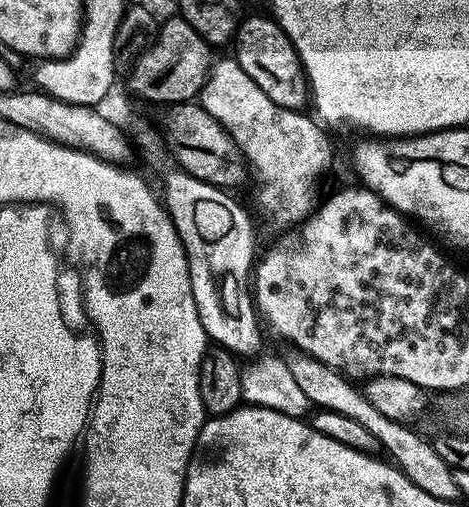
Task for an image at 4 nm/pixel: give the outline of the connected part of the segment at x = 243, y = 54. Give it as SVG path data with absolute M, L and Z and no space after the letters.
M246 16L242 20L241 26L237 28L236 45L235 59L239 63L239 67L243 67L243 71L247 71L247 75L251 75L252 81L267 94L267 99L271 99L271 103L284 109L296 110L300 110L304 106L301 105L304 101L306 104L309 92L305 73L301 68L301 60L293 44L287 39L285 32L277 26L277 22L273 20L272 16Z

